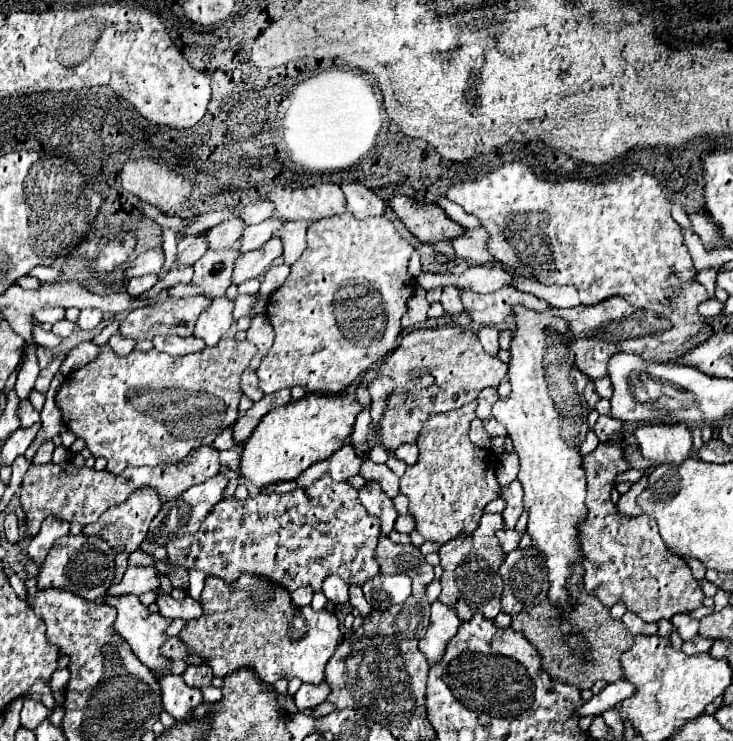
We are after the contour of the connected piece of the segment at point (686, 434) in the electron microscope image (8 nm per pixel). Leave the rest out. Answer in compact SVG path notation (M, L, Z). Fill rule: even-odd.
M686 424L640 426L636 432L642 456L658 464L682 464L692 452L692 434Z

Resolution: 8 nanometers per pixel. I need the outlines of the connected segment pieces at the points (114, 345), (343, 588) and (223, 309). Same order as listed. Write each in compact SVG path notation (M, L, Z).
M114 334L114 336L108 340L108 346L112 348L114 354L118 354L118 356L128 356L128 354L134 350L134 340L126 340L126 338L122 338L120 334Z
M328 576L328 580L324 580L324 596L334 602L334 604L348 604L348 584L344 584L344 580L340 580L338 576Z
M216 298L212 300L210 308L202 312L202 316L196 322L194 336L204 340L208 346L216 346L218 340L230 330L234 318L232 318L232 308L234 304L226 298Z

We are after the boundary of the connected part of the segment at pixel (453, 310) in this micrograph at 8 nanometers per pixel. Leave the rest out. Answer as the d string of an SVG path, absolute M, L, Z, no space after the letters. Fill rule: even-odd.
M446 286L446 288L444 288L444 296L440 298L440 304L444 306L444 312L450 314L450 316L456 316L456 314L460 314L460 312L464 310L462 304L460 304L456 286Z

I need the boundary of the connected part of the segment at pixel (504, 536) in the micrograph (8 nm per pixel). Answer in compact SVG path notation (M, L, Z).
M496 532L498 536L498 542L500 542L500 548L504 550L504 554L508 554L508 552L512 552L516 546L518 546L518 542L520 542L520 534L518 532Z

